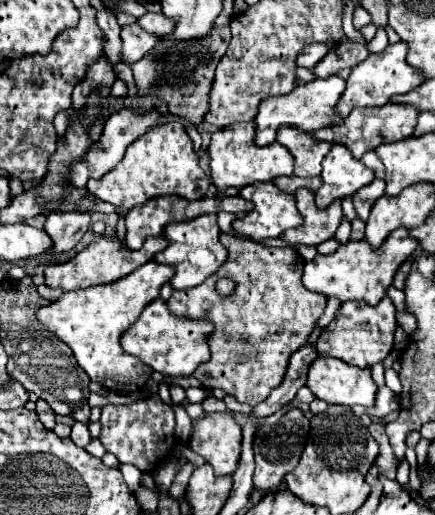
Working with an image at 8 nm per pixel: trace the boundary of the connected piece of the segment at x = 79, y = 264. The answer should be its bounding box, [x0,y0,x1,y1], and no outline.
[44,237,168,291]

